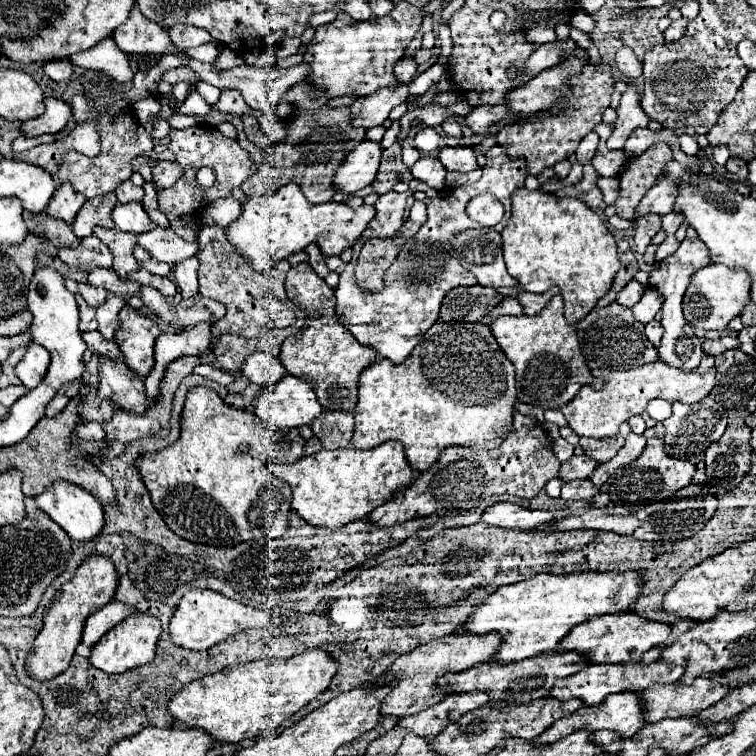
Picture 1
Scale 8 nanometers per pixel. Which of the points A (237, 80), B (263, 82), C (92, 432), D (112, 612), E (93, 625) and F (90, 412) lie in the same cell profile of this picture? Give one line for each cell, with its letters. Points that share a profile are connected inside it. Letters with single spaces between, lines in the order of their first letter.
A B
C
D E
F

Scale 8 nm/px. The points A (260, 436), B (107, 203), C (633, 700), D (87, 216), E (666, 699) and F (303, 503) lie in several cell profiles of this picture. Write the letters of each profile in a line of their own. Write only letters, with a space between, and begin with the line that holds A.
A
B D
C
E
F

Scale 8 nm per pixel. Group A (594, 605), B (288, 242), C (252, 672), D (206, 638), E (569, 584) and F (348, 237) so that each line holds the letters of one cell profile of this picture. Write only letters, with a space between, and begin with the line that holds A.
A E
B F
C
D

